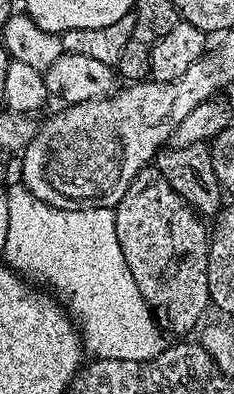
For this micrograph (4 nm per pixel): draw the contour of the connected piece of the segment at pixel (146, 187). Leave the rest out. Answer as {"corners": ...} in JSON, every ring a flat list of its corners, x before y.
{"corners":[[147,166,137,174,114,211,118,246,122,246,126,266,130,266,130,274,144,301,159,313,162,320,164,315,170,331,188,332,192,327,195,329,205,319,204,311,210,308,210,232,205,221,178,195,174,186,162,178,155,166]]}

